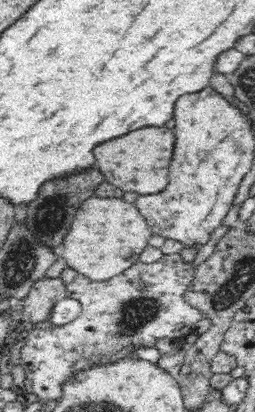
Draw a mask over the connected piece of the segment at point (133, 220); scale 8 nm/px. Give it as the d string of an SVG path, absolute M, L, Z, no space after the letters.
M89 199L81 205L75 221L61 243L65 243L61 257L67 265L85 277L96 282L104 282L121 275L129 267L139 262L147 241L153 237L145 217L139 209L123 199Z

